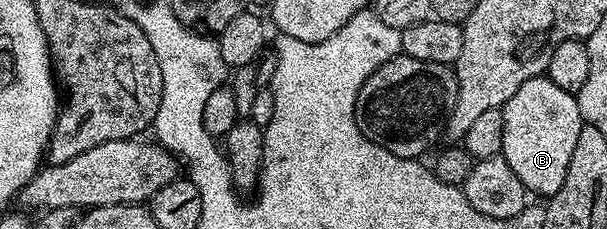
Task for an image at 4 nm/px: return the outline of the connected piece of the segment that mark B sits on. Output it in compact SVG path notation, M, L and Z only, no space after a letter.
M541 74L525 81L501 110L505 117L501 154L509 161L509 169L517 173L521 185L525 185L532 196L555 195L565 182L565 169L569 169L573 148L577 146L577 137L584 125L578 98L561 89L561 85L553 85L546 74Z

